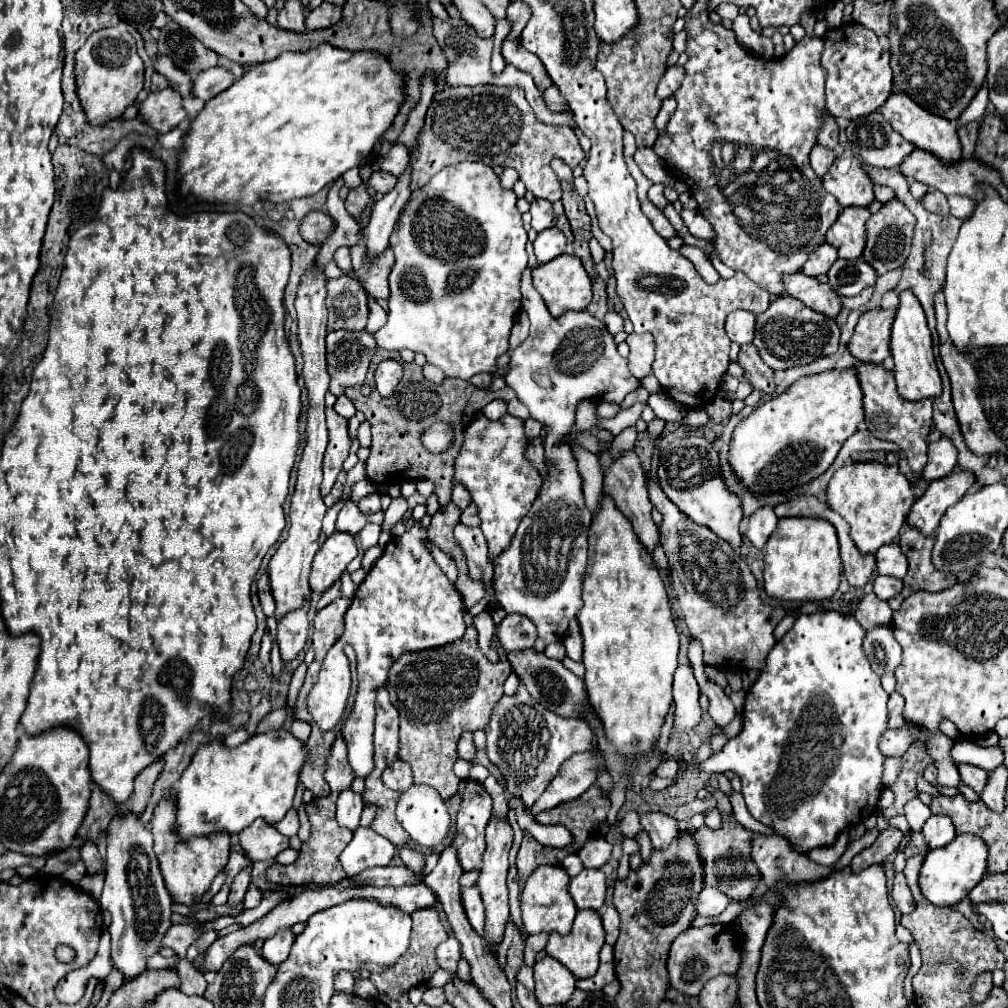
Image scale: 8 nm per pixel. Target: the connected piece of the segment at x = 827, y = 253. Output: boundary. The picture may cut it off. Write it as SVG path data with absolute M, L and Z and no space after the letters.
M828 243L820 245L816 251L812 251L810 259L804 263L802 267L802 273L804 275L810 275L810 277L818 277L818 275L824 275L832 263L838 259L838 253L834 247L830 247Z

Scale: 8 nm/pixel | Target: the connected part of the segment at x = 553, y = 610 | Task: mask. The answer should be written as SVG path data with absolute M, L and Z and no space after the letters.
M526 269L522 275L520 291L522 291L522 309L530 317L530 335L520 347L510 351L510 357L512 357L510 371L504 375L504 379L516 391L518 399L530 409L530 417L544 423L548 431L544 439L544 459L546 459L548 477L532 509L520 521L510 547L500 557L496 557L496 563L494 563L494 585L496 587L494 589L496 589L498 605L506 609L506 613L522 613L536 625L538 641L534 643L534 651L544 651L544 647L550 641L562 639L566 635L570 619L576 615L576 611L582 605L580 593L582 593L582 575L586 567L586 549L588 549L586 531L592 521L592 515L584 503L582 477L578 473L576 459L568 443L570 431L574 427L576 407L584 399L607 399L612 403L622 403L630 391L638 389L638 379L634 379L632 373L628 371L628 361L618 355L614 337L608 333L604 323L598 321L592 313L568 311L560 317L552 317L540 293L534 291L530 269Z

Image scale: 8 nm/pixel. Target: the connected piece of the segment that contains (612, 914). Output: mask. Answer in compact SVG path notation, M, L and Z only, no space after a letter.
M614 905L604 907L604 911L602 911L600 915L602 915L604 931L606 931L606 943L608 943L608 945L614 945L614 943L616 943L616 939L618 939L620 915L618 915L618 911L616 911L616 907L614 907Z

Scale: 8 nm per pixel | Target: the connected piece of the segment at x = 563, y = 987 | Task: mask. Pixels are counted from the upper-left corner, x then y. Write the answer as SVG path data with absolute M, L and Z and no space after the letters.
M544 957L534 965L534 981L540 1005L566 1005L576 989L574 975L552 957Z

